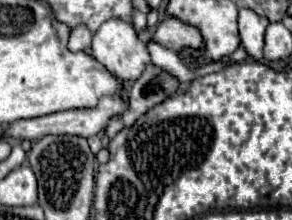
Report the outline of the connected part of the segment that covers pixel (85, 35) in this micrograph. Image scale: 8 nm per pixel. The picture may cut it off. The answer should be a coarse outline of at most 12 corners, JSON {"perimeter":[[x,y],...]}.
{"perimeter":[[86,26],[72,30],[68,48],[72,52],[90,50],[92,32]]}

